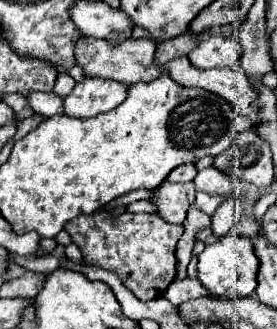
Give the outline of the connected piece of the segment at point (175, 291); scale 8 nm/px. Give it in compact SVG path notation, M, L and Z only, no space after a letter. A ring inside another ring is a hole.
M186 277L181 281L173 281L164 293L164 297L173 305L179 304L192 299L207 296L206 288L200 283L198 279L191 279Z

